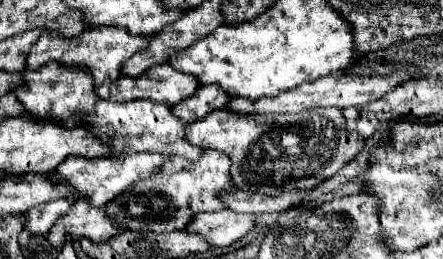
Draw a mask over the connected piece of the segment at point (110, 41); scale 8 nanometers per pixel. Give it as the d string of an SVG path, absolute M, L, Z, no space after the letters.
M98 27L98 29L86 29L78 37L58 37L58 33L42 33L42 37L34 43L28 55L28 69L40 69L48 61L58 61L62 65L78 65L92 71L96 87L100 85L112 85L120 77L122 65L138 51L146 49L146 41L150 41L150 35L132 35L126 33L126 29L118 27Z

